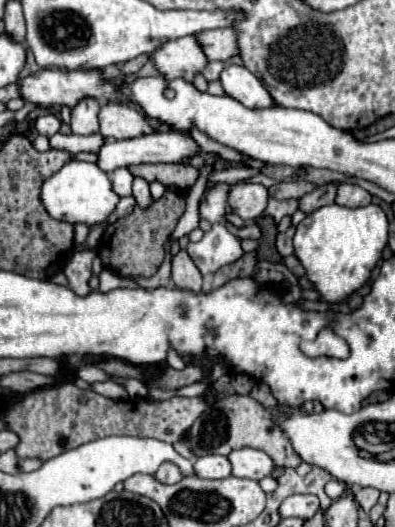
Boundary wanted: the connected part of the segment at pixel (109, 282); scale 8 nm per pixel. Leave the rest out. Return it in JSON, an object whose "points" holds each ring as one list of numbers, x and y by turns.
{"points":[[108,268,102,270,100,274,100,286,98,286,98,292,108,292,108,290,116,290,116,288,140,288,134,280,130,278,120,278,118,274,110,272]]}

